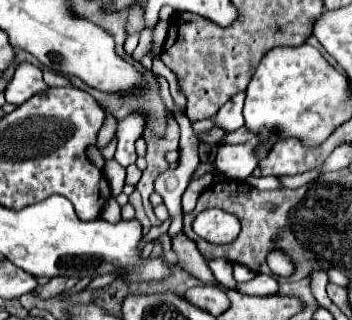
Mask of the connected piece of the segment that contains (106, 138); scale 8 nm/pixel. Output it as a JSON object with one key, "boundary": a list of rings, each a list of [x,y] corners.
{"boundary":[[[107,111],[105,113],[105,123],[103,123],[103,127],[101,127],[99,135],[97,135],[97,149],[107,147],[113,141],[115,131],[117,131],[117,119]]]}

